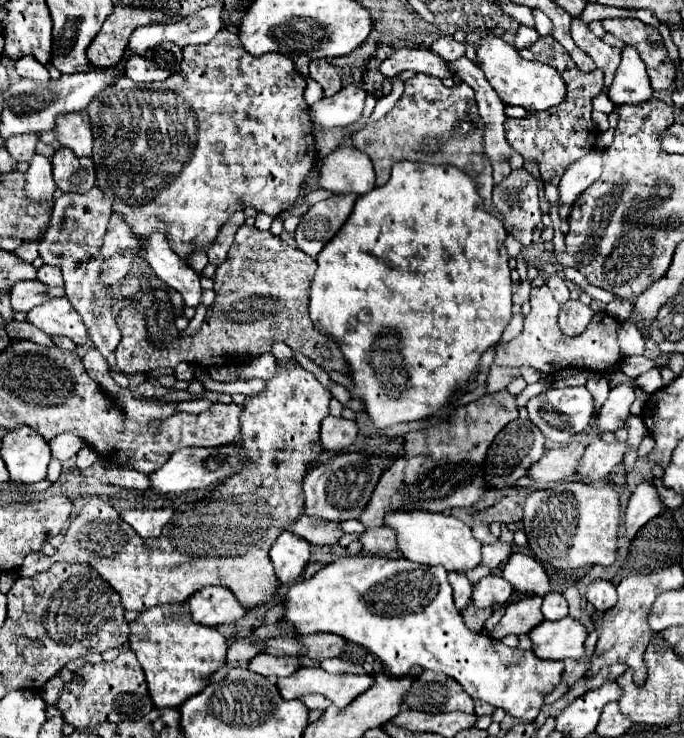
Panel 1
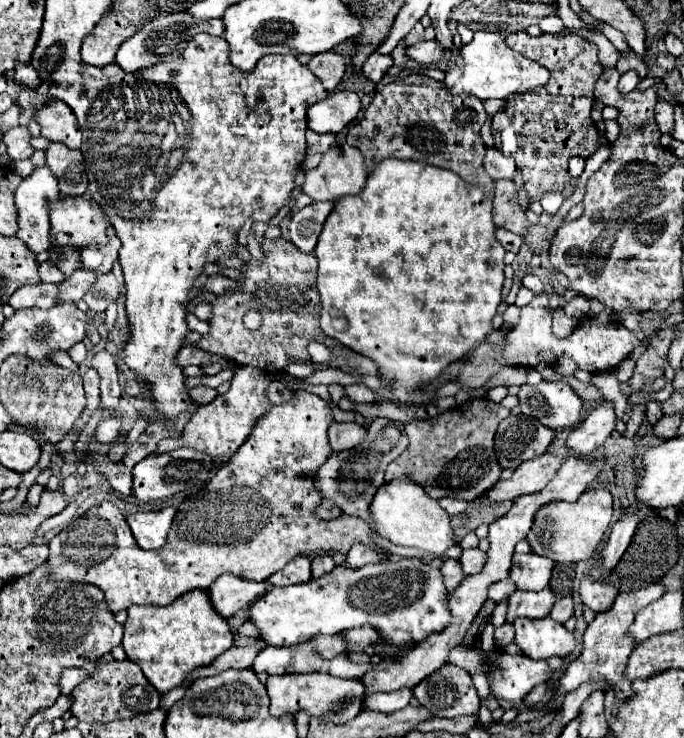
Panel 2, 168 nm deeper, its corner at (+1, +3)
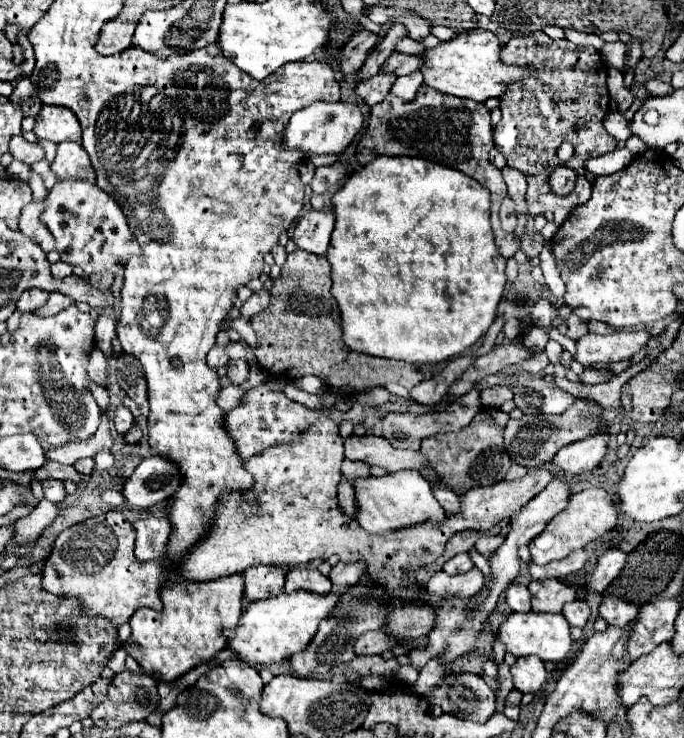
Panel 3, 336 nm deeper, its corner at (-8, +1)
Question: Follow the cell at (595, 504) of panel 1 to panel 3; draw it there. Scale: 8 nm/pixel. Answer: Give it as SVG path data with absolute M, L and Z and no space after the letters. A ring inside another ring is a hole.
M583 489L579 493L573 493L569 497L569 507L565 507L561 515L555 515L553 523L549 523L549 527L545 527L545 531L541 531L541 535L537 535L533 543L529 543L531 561L537 565L545 565L549 561L563 559L571 551L583 549L589 543L601 539L607 531L615 527L615 523L617 523L617 507L605 489Z

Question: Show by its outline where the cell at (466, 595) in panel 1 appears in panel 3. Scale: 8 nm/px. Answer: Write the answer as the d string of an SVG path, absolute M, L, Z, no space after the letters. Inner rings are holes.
M459 553L455 555L453 559L449 559L445 565L443 565L443 571L449 573L449 575L459 575L459 573L467 573L473 569L473 561L469 557L469 553Z

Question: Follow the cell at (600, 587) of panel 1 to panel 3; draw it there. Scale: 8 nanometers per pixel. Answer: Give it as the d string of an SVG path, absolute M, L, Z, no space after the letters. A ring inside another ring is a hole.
M605 597L599 607L599 615L613 627L625 627L637 617L639 609L633 603L627 603L617 597Z

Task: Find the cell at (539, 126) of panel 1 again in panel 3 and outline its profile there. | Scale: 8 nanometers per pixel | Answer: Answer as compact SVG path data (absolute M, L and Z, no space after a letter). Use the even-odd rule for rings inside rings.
M537 31L527 37L513 37L503 45L501 61L535 69L535 75L521 79L521 83L511 83L509 91L499 97L503 117L493 131L495 149L507 159L509 167L519 169L527 179L529 215L535 217L557 207L573 209L583 205L591 197L591 183L585 179L585 161L617 147L617 141L603 127L603 117L611 101L603 57L593 47L579 47L567 39L553 41L543 31ZM565 141L573 145L575 153L567 163L561 163L557 149ZM559 165L567 165L579 173L575 189L567 197L557 197L547 185L551 171Z

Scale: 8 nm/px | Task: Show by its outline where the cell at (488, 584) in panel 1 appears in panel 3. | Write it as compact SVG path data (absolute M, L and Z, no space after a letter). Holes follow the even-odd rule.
M511 583L507 589L507 603L513 611L531 611L531 595L529 589L521 583Z

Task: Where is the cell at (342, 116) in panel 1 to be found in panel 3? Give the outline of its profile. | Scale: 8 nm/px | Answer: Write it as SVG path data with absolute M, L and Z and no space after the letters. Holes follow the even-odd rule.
M313 103L305 109L299 109L289 119L285 131L283 131L283 147L303 151L307 157L313 155L327 155L327 153L343 153L355 135L363 127L363 115L361 111L351 103Z

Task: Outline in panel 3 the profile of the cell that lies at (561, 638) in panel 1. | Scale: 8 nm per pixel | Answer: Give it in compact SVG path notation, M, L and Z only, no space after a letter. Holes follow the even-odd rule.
M511 613L505 623L501 623L495 635L509 653L515 657L537 655L541 661L563 661L571 651L571 637L569 637L569 623L561 613Z

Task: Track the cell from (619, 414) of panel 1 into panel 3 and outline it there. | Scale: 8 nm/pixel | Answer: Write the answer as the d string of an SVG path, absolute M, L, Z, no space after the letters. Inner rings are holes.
M595 433L583 441L561 447L551 463L563 475L581 475L593 471L601 463L607 451L607 443L609 443L607 433Z

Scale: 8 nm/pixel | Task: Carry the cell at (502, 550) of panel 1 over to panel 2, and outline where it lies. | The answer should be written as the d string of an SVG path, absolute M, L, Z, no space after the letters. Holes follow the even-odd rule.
M478 547L476 549L464 549L462 551L462 557L460 557L460 563L462 563L462 569L466 575L474 575L474 573L480 573L482 567L484 567L484 557L486 551L480 551Z

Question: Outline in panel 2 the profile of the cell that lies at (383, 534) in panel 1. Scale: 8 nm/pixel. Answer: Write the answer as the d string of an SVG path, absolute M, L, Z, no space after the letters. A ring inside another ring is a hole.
M356 543L356 545L352 545L352 549L348 551L344 565L356 569L356 567L362 567L362 565L368 565L368 563L378 563L378 561L382 561L384 557L386 557L386 553L380 553L380 551L376 551L376 549L370 549L370 547L364 545L364 543Z

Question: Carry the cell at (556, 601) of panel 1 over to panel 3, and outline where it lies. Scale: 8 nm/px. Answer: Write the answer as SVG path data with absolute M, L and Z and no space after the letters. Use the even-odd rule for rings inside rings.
M577 599L577 601L567 603L563 607L563 615L565 615L565 619L569 621L571 627L581 627L583 629L587 619L589 619L589 615L591 615L591 609L583 599Z

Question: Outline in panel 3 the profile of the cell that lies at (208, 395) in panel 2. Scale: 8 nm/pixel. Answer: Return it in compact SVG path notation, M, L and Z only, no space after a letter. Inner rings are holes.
M229 385L229 387L223 387L223 389L221 389L221 393L219 393L219 397L217 397L217 403L219 403L221 409L231 411L233 407L237 407L237 403L243 403L245 395L247 395L245 389L241 389L241 387L237 387L237 385Z

